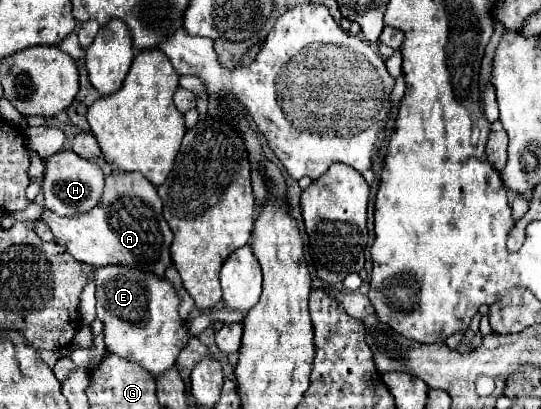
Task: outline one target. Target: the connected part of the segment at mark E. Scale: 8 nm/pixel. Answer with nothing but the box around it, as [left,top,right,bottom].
[96,265,188,377]

